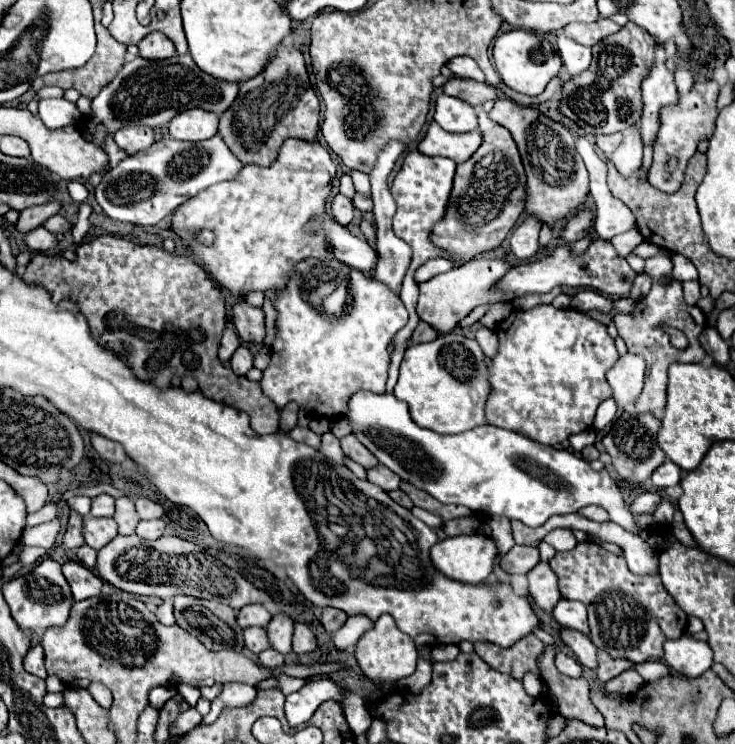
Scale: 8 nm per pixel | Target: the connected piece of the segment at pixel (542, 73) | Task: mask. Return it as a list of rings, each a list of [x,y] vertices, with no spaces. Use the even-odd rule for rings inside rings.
[[[511,29],[499,35],[493,45],[493,61],[495,61],[497,73],[501,75],[507,87],[531,97],[543,93],[549,79],[555,77],[561,69],[561,57],[549,43],[549,37],[535,31],[525,31],[525,29]]]

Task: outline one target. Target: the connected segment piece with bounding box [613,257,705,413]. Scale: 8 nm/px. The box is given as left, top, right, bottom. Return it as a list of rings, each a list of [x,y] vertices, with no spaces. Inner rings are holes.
[[[649,257],[645,261],[645,273],[653,279],[651,291],[635,303],[635,309],[631,313],[617,313],[613,319],[613,323],[619,331],[619,337],[623,337],[623,341],[629,347],[629,353],[641,355],[647,363],[647,369],[649,369],[645,375],[643,393],[639,395],[639,399],[635,403],[637,413],[653,413],[653,411],[659,411],[665,407],[665,403],[667,403],[667,397],[665,397],[667,369],[671,363],[701,363],[701,359],[705,357],[705,349],[699,343],[699,335],[705,329],[705,315],[699,307],[685,305],[683,285],[681,285],[681,281],[669,279],[671,271],[673,271],[673,263],[669,257]],[[689,309],[691,309],[691,313],[689,313]],[[661,323],[675,327],[675,329],[681,329],[689,339],[689,347],[683,351],[675,349],[669,343],[669,333],[659,329]]]

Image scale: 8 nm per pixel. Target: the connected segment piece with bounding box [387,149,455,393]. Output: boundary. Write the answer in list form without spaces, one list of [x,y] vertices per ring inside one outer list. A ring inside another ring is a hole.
[[[413,149],[405,157],[401,171],[395,175],[393,185],[389,189],[395,203],[397,203],[397,213],[393,215],[393,231],[395,231],[397,237],[401,237],[413,249],[411,265],[409,265],[409,269],[405,273],[403,291],[401,291],[401,301],[409,311],[409,323],[393,337],[395,351],[391,353],[391,367],[389,367],[389,381],[387,381],[387,391],[389,393],[393,393],[393,387],[397,383],[399,365],[401,365],[401,359],[403,359],[403,353],[405,353],[405,341],[411,337],[411,333],[413,333],[417,321],[419,321],[419,317],[415,313],[417,293],[415,293],[415,277],[413,275],[425,261],[447,255],[445,249],[431,243],[431,229],[433,229],[435,223],[445,219],[447,205],[449,205],[449,199],[451,199],[451,189],[453,189],[453,177],[455,177],[455,161],[445,159],[445,157],[425,157],[417,149]]]

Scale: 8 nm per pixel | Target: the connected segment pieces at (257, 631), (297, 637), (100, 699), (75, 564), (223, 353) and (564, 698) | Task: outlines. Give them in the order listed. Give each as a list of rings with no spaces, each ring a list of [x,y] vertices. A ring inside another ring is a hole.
[[[247,627],[243,631],[245,635],[245,647],[253,653],[261,653],[265,649],[269,649],[269,641],[267,641],[267,635],[265,635],[265,629],[261,627]]]
[[[295,623],[293,651],[297,655],[303,655],[303,653],[311,653],[315,647],[317,647],[317,643],[315,643],[315,635],[311,633],[311,629],[305,623]]]
[[[93,683],[93,685],[89,685],[89,693],[93,695],[93,699],[95,699],[103,709],[109,709],[109,707],[111,707],[111,693],[109,693],[109,689],[107,689],[105,685]]]
[[[69,561],[63,565],[63,575],[67,577],[71,591],[73,591],[73,599],[75,601],[83,601],[87,597],[95,597],[101,595],[101,587],[103,587],[103,579],[97,577],[93,571],[89,571],[87,567],[83,567],[79,561]]]
[[[225,329],[225,331],[223,331],[223,339],[221,339],[221,347],[219,347],[219,359],[221,359],[223,365],[229,363],[231,355],[235,353],[235,349],[237,349],[239,345],[241,345],[241,339],[237,337],[237,333],[231,331],[231,329]]]
[[[545,645],[543,653],[537,657],[537,665],[541,671],[541,679],[557,699],[559,713],[567,719],[579,719],[591,727],[603,727],[603,717],[599,709],[591,703],[589,683],[585,677],[567,677],[555,667],[557,649],[553,645]]]

